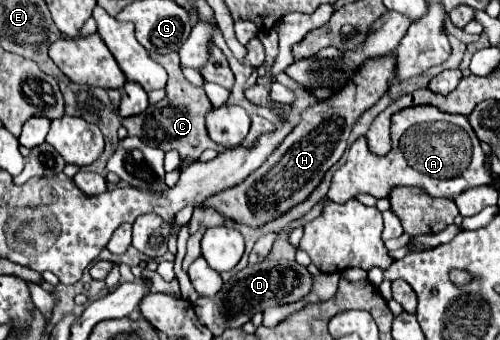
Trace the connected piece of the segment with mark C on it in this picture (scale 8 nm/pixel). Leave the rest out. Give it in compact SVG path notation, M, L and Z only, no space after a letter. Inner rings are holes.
M151 53L151 59L155 59L161 67L165 67L165 71L169 75L167 97L155 105L149 105L147 111L143 111L139 115L121 119L121 125L129 131L129 135L143 139L143 143L147 143L147 145L159 147L163 151L177 149L183 159L197 161L199 155L209 147L215 151L223 151L223 147L215 145L205 131L205 115L211 111L211 101L201 87L195 87L185 79L181 67L179 67L179 55L177 53L167 53L167 55Z

